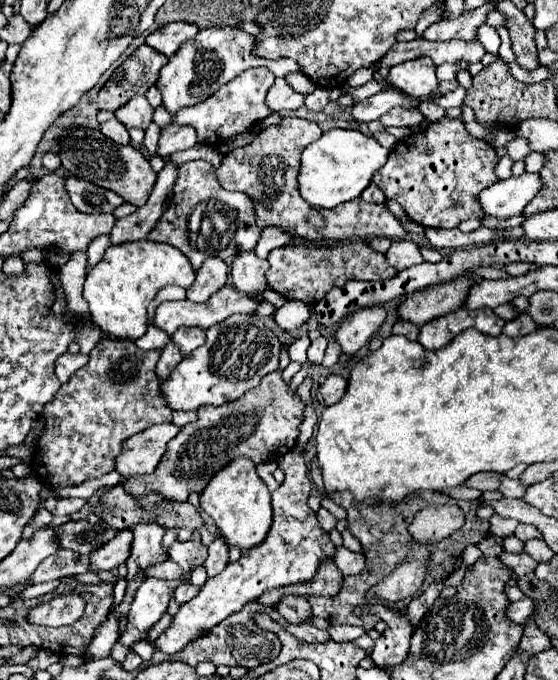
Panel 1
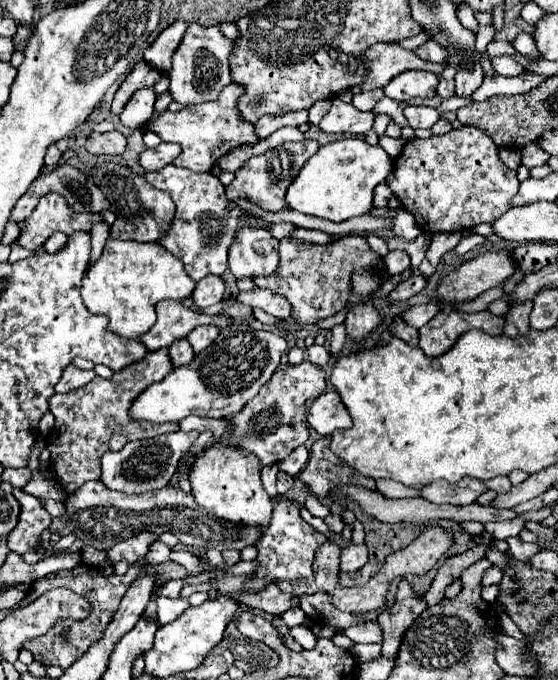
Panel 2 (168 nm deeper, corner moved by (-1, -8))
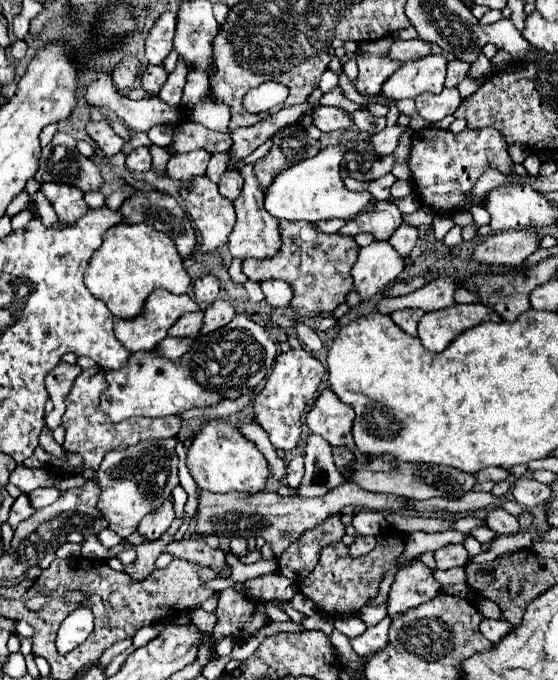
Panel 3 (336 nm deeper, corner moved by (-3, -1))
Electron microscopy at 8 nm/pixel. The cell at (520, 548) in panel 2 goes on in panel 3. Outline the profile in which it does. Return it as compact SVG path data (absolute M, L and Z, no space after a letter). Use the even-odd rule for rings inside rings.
M493 508L487 512L487 526L495 532L495 534L517 534L519 522L515 516L511 516L509 512L505 512L503 508Z

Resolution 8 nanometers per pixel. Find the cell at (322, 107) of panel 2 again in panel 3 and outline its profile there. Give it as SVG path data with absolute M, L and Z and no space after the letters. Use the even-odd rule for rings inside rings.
M327 70L327 72L321 76L321 84L319 84L319 88L321 88L321 92L327 92L327 90L335 88L337 82L339 82L339 76L337 76L333 70Z

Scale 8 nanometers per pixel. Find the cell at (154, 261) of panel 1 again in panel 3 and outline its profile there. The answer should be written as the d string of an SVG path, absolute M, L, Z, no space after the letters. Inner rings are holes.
M117 224L103 234L101 248L91 256L85 270L85 286L93 296L103 300L113 316L135 318L143 314L147 296L155 288L165 288L172 294L183 295L191 284L183 260L169 236L147 224Z

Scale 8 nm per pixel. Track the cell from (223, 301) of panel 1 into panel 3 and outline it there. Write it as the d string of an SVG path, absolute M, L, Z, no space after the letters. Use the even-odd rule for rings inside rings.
M155 290L155 292L151 292L151 296L147 296L143 316L135 316L135 320L115 318L115 336L119 338L119 342L121 342L129 352L153 350L153 348L157 348L159 342L167 336L167 330L175 324L175 320L179 320L183 314L195 312L195 310L199 310L199 304L193 302L187 294L175 296L175 294L167 292L167 290Z

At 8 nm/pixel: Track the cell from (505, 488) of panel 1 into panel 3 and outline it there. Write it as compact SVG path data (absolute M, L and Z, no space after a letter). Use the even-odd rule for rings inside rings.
M485 468L485 470L479 470L475 474L475 480L477 482L485 482L485 480L501 482L501 480L507 480L507 478L509 478L509 472L503 470L503 468Z

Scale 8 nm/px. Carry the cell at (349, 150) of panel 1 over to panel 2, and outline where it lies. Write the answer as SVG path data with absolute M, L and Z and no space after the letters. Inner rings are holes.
M349 137L331 141L303 165L299 175L287 189L287 205L305 215L315 215L329 221L345 221L355 215L365 215L373 207L373 189L393 169L393 159L379 147L371 147L365 139Z

